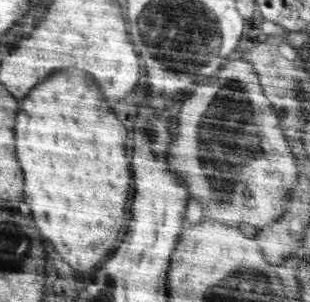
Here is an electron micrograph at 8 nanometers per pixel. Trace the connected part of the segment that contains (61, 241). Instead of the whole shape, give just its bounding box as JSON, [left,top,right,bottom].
[18,69,132,273]

